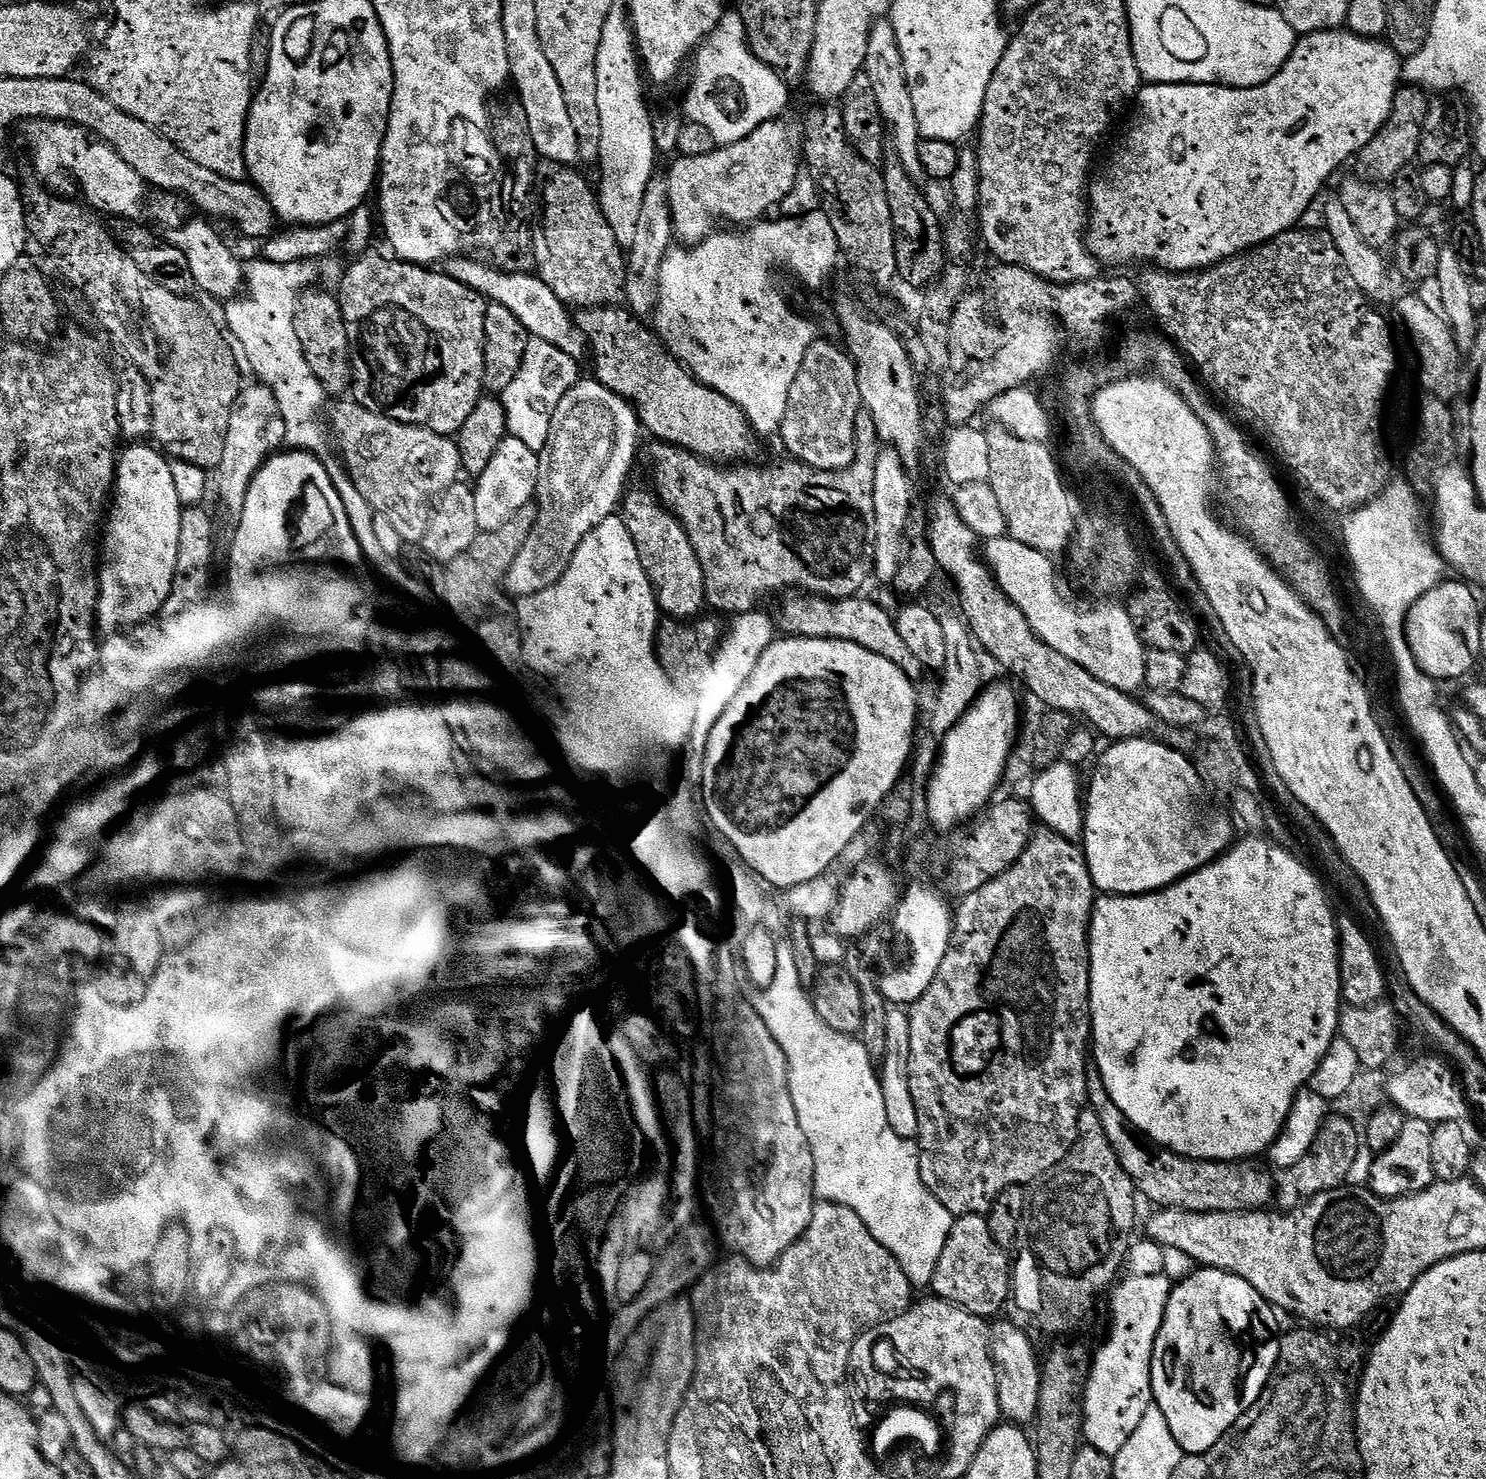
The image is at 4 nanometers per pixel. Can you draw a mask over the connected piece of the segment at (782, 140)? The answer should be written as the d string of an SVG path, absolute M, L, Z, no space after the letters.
M783 119L768 120L758 126L749 136L741 140L733 140L723 146L717 146L713 152L701 156L675 157L672 170L666 174L668 197L672 211L672 231L680 236L685 245L700 243L709 235L715 220L738 220L745 224L759 221L767 217L771 208L775 209L790 194L790 190L802 174L802 148L792 137L790 129L784 125Z

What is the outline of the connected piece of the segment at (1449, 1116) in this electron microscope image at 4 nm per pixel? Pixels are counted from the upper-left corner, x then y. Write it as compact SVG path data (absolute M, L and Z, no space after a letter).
M1439 1055L1424 1056L1408 1064L1396 1077L1387 1081L1386 1096L1395 1107L1404 1111L1405 1117L1425 1120L1437 1126L1442 1123L1463 1121L1470 1109L1466 1093L1452 1067Z

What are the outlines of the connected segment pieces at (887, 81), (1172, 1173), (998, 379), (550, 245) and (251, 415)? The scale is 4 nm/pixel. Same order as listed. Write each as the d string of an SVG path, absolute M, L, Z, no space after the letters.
M891 19L877 20L875 26L872 27L870 46L866 46L866 62L864 63L863 72L868 75L870 82L874 85L874 94L878 98L878 110L882 114L887 131L890 133L891 147L896 152L898 158L901 159L902 166L911 176L923 177L922 162L918 158L918 146L922 139L920 127L918 126L918 114L914 114L914 102L910 99L910 86L906 82L906 66L902 62L902 50L898 46L898 38L894 34L894 26Z
M1096 1078L1089 1083L1088 1101L1122 1162L1122 1170L1130 1174L1137 1193L1144 1196L1157 1209L1177 1208L1187 1212L1259 1212L1273 1203L1277 1177L1272 1177L1260 1162L1252 1160L1192 1160L1179 1156L1169 1148L1156 1144L1144 1132L1138 1131L1114 1106L1114 1098L1106 1090L1103 1080Z
M997 263L995 267L992 296L996 299L996 316L1004 323L1004 336L996 336L992 320L980 304L973 306L972 320L957 310L948 327L942 411L952 426L972 424L980 407L983 409L1007 391L1031 385L1031 380L1050 371L1060 352L1060 328L1088 340L1111 316L1130 311L1142 300L1137 281L1124 276L1059 284L1022 266Z
M541 159L536 165L538 208L532 247L534 268L540 280L546 282L566 306L578 304L581 309L612 306L623 297L624 281L628 279L626 252L618 238L614 238L614 230L610 230L610 222L606 222L606 214L600 209L597 189L593 185L591 188L587 178L574 169L572 164L560 164L557 160Z
M262 382L251 383L245 383L237 391L236 398L232 402L232 407L228 409L228 414L222 429L222 447L220 449L218 471L224 475L224 496L228 500L239 501L241 499L252 473L260 467L262 461L269 455L270 449L268 447L271 446L272 439L276 436L276 428L278 432L278 425L281 423L278 402L274 398L272 391Z

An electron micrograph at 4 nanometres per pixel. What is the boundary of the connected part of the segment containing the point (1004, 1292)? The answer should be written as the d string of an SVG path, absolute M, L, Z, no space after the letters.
M962 1216L952 1225L952 1233L946 1242L946 1250L942 1252L936 1273L932 1279L930 1288L937 1297L949 1300L959 1308L964 1308L970 1314L992 1318L995 1312L1004 1308L1004 1303L1009 1303L1014 1292L1014 1264L1008 1261L1009 1253L994 1238L990 1232L990 1226L984 1216Z

